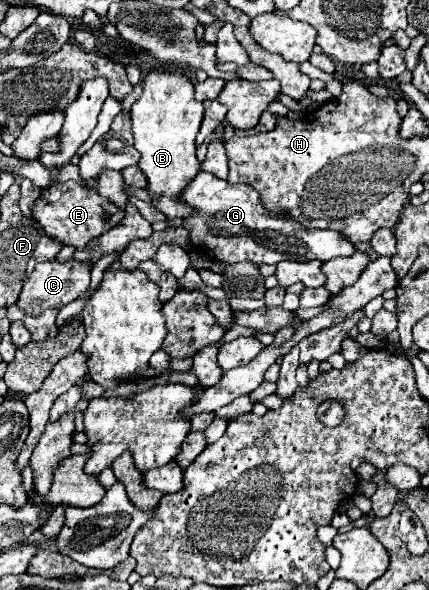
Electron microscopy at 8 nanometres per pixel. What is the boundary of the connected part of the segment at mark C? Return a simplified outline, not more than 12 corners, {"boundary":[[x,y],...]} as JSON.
{"boundary":[[68,260],[38,264],[18,308],[38,316],[90,288],[90,266]]}

